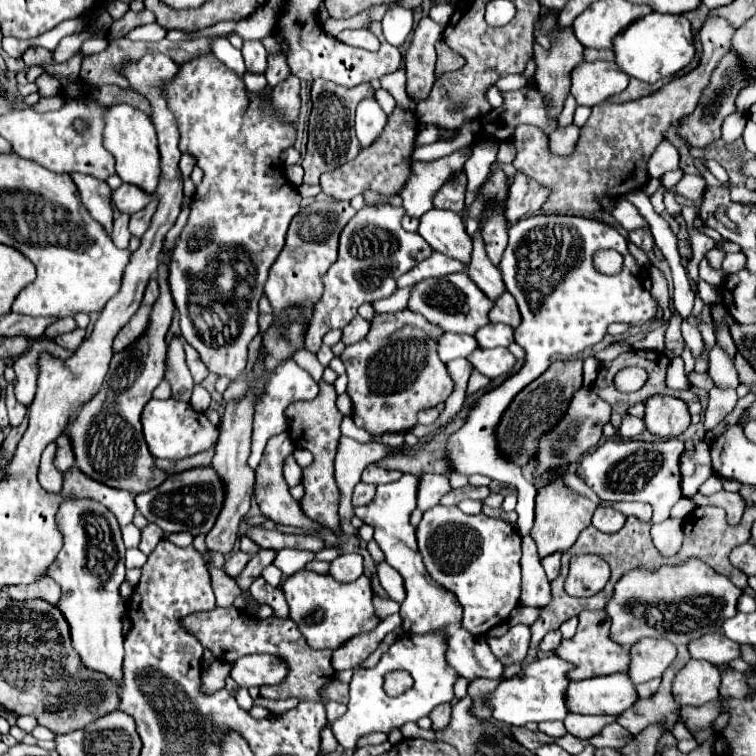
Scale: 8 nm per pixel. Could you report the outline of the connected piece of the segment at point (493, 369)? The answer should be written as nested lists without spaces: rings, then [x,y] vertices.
[[[497,347],[497,349],[475,349],[469,357],[469,361],[473,363],[473,367],[495,379],[495,377],[503,377],[509,375],[513,365],[515,365],[515,357],[509,353],[509,349]]]

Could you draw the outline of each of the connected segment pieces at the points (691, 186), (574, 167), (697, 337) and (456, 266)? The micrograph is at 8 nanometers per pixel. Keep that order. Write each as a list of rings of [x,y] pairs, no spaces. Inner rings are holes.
[[[683,175],[683,179],[673,187],[673,193],[683,199],[699,201],[701,189],[705,189],[705,179],[701,175]]]
[[[711,15],[701,29],[703,51],[697,69],[685,77],[677,77],[647,97],[627,103],[603,101],[601,105],[595,105],[589,121],[581,127],[581,137],[573,153],[567,157],[551,153],[549,137],[541,129],[535,125],[519,125],[513,135],[513,145],[517,147],[513,165],[551,191],[541,207],[543,215],[593,217],[593,213],[601,209],[601,199],[621,197],[641,189],[649,181],[647,159],[641,157],[651,157],[655,147],[663,141],[667,129],[695,111],[703,89],[709,85],[711,73],[731,49],[733,33],[735,29],[727,19]]]
[[[683,315],[683,339],[687,343],[687,347],[691,349],[691,355],[695,361],[699,361],[701,353],[705,351],[705,343],[703,343],[703,337],[699,333],[697,327],[693,327],[691,323],[687,323],[687,317],[689,315]]]
[[[431,253],[425,261],[417,263],[415,269],[411,269],[409,273],[405,273],[403,277],[399,277],[397,285],[399,287],[411,287],[423,279],[431,279],[431,277],[443,277],[449,273],[457,273],[461,271],[461,263],[453,261],[441,253]]]

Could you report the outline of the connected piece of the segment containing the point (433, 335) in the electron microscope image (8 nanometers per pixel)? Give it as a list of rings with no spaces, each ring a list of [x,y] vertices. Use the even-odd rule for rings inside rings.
[[[397,311],[375,315],[367,337],[355,345],[345,347],[341,361],[347,367],[349,383],[347,395],[353,401],[353,421],[357,427],[363,427],[371,435],[383,433],[407,433],[417,425],[417,413],[421,409],[435,407],[445,401],[453,391],[453,379],[449,377],[447,365],[437,355],[437,339],[443,335],[443,329],[429,323],[425,317],[413,311]]]

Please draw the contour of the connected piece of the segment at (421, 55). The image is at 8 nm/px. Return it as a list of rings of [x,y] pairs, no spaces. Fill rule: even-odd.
[[[421,19],[419,27],[413,33],[413,41],[405,55],[405,71],[407,71],[407,95],[419,103],[429,97],[429,91],[435,83],[435,43],[443,37],[443,25],[433,19]]]

